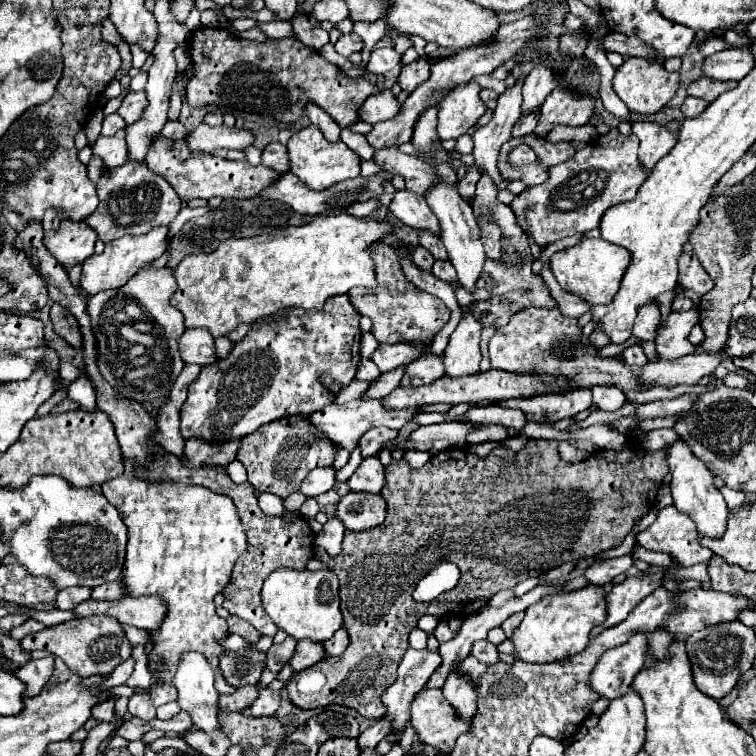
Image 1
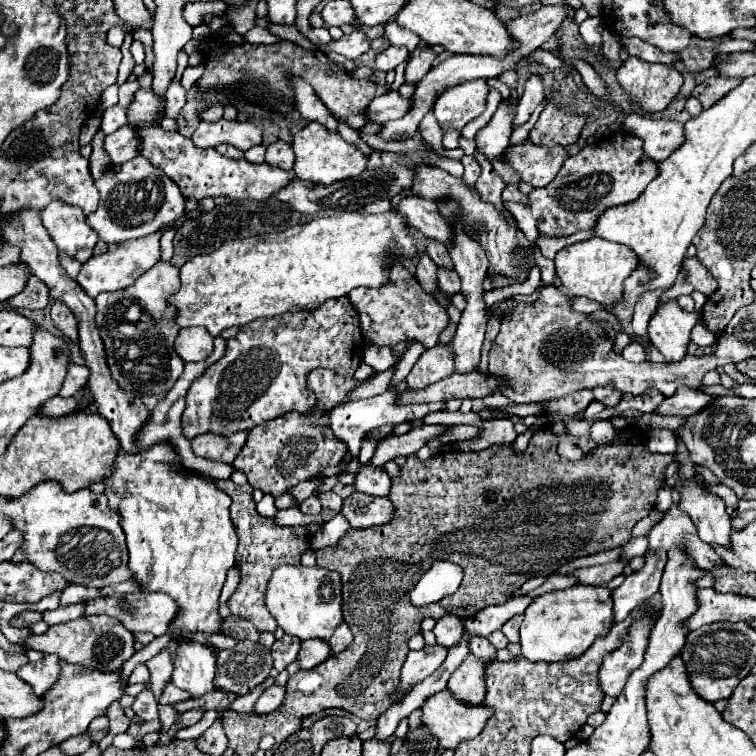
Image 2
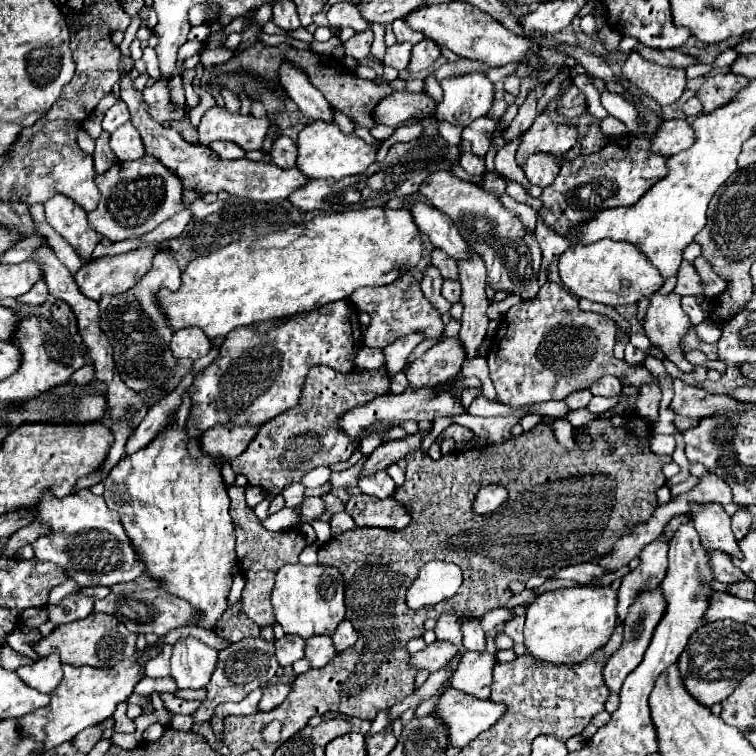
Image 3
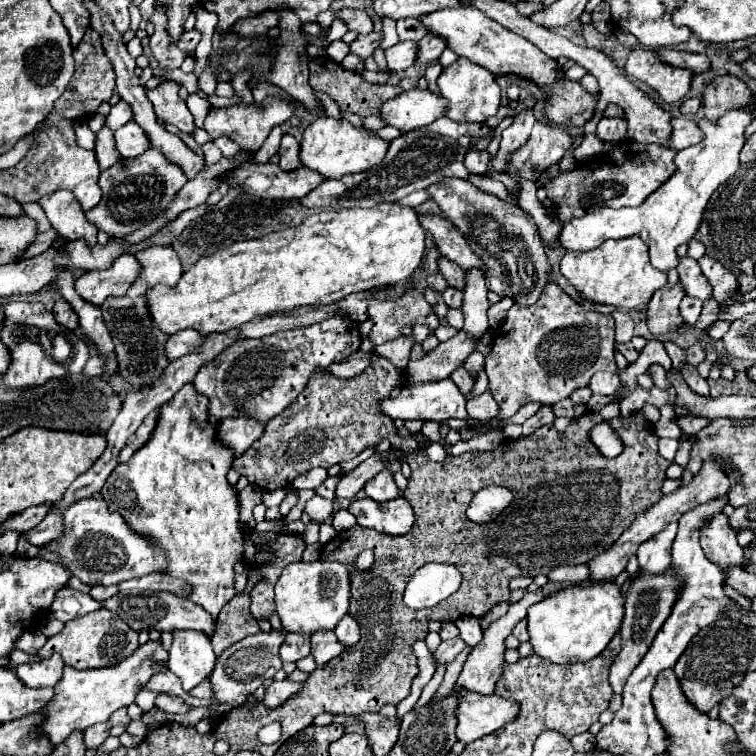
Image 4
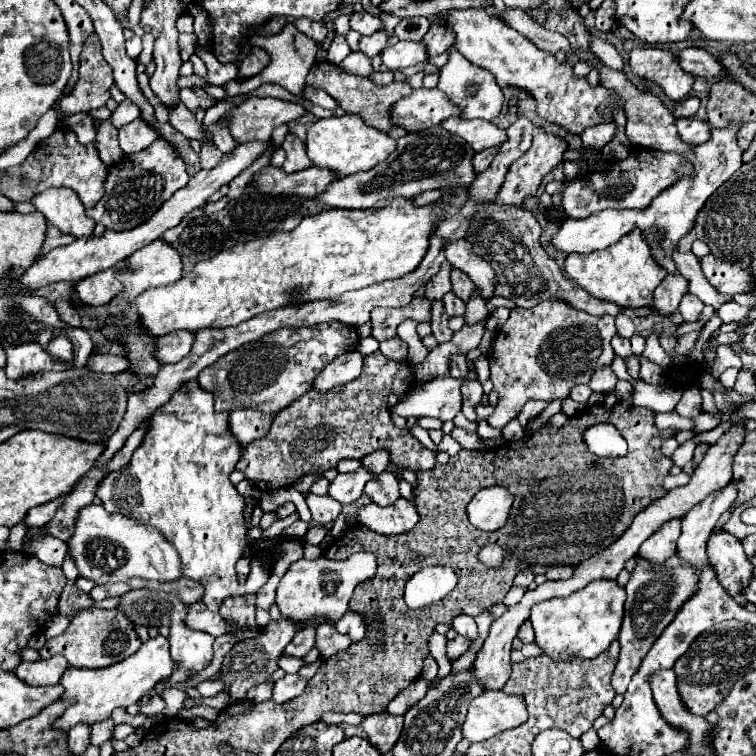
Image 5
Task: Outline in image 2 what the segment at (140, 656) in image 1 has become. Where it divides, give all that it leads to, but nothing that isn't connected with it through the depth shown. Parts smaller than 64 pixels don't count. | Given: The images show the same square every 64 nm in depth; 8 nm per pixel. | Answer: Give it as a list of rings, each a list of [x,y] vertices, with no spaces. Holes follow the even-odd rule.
[[[144,663],[139,664],[128,678],[128,683],[146,684],[149,681],[150,673]],[[144,688],[144,690],[136,696],[136,700],[134,700],[134,704],[132,704],[132,710],[134,710],[134,714],[136,714],[138,718],[142,718],[142,720],[153,720],[159,717],[158,704],[156,704],[154,694],[152,694],[150,688]]]

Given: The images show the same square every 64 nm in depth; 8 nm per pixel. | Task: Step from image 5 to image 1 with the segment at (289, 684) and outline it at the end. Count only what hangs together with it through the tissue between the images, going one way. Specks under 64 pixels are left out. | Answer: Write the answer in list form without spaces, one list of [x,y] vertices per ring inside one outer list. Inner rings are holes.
[[[262,688],[260,696],[250,706],[248,712],[256,718],[262,718],[262,716],[272,716],[278,710],[278,706],[280,706],[280,692],[272,692],[268,688]]]

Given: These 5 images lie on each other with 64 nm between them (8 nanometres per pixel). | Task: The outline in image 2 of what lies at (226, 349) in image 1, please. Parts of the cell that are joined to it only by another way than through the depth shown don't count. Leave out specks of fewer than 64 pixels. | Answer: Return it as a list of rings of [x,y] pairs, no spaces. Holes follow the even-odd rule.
[[[218,336],[214,339],[214,349],[212,354],[204,360],[204,362],[188,362],[188,364],[184,366],[184,372],[182,372],[180,380],[176,380],[176,384],[174,384],[174,388],[168,392],[168,396],[166,396],[164,400],[158,402],[158,406],[152,410],[152,414],[150,414],[148,422],[144,424],[144,428],[140,428],[140,432],[138,432],[138,436],[136,436],[138,446],[142,446],[142,448],[150,448],[150,446],[154,446],[154,444],[162,444],[162,442],[164,442],[164,444],[170,444],[170,446],[174,448],[174,452],[178,452],[178,458],[180,458],[180,462],[182,462],[186,468],[190,468],[190,470],[198,470],[198,472],[204,472],[204,474],[208,474],[208,476],[212,476],[212,478],[230,478],[232,466],[222,464],[222,462],[210,462],[210,460],[206,460],[206,458],[198,458],[198,456],[194,456],[192,450],[190,450],[190,442],[184,438],[182,428],[180,428],[180,416],[182,416],[184,406],[186,406],[186,392],[188,392],[192,380],[194,380],[196,376],[200,376],[208,366],[222,358],[225,351],[226,340]]]

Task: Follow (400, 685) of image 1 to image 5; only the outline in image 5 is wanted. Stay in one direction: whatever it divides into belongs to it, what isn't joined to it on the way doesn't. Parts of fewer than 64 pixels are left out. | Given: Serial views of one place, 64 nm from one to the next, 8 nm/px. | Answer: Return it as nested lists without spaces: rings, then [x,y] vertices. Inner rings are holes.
[[[456,636],[454,640],[448,640],[448,644],[446,644],[446,656],[448,656],[448,660],[454,660],[454,658],[462,656],[468,646],[470,646],[470,640],[464,638],[464,636]]]

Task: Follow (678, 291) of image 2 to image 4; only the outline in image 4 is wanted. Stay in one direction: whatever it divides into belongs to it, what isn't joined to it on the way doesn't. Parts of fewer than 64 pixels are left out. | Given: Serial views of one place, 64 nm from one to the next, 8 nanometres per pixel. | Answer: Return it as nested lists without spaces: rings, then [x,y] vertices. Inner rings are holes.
[[[684,256],[680,258],[680,264],[678,264],[678,274],[680,274],[680,284],[684,286],[684,292],[686,295],[700,298],[700,300],[708,300],[710,298],[710,284],[708,280],[704,278],[704,274],[700,272],[700,266],[696,260]]]

